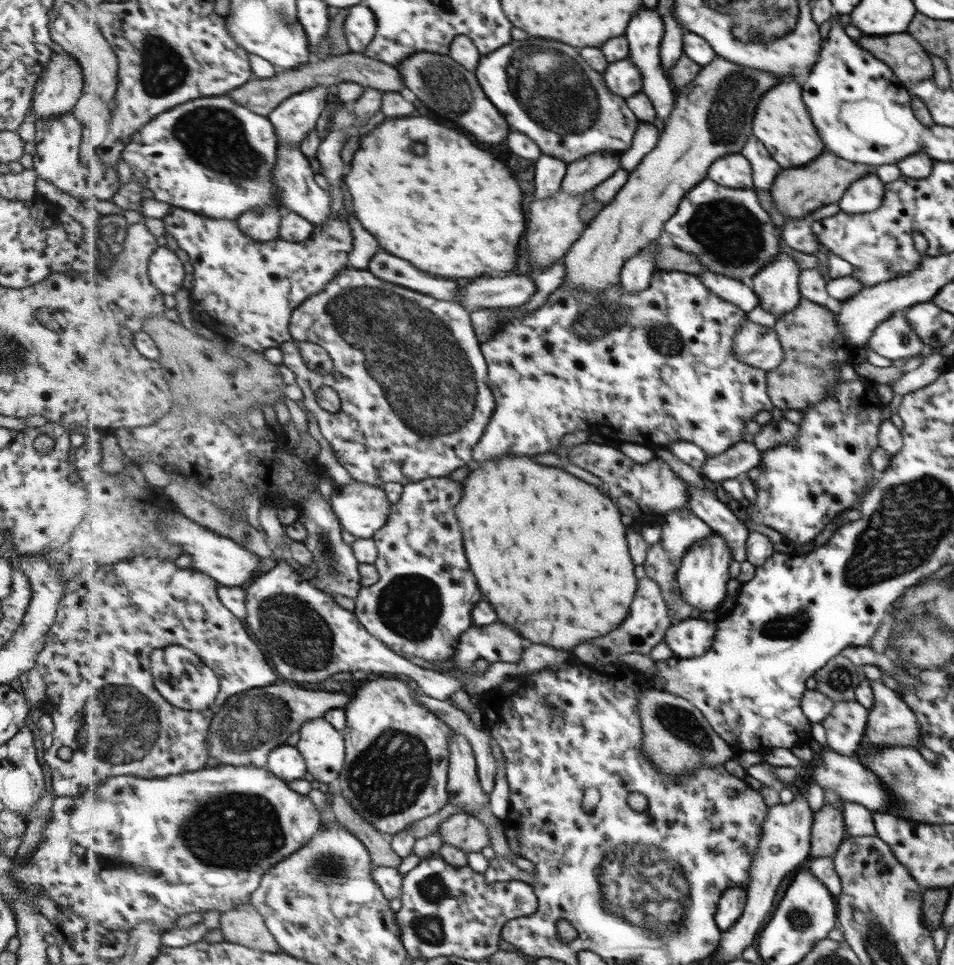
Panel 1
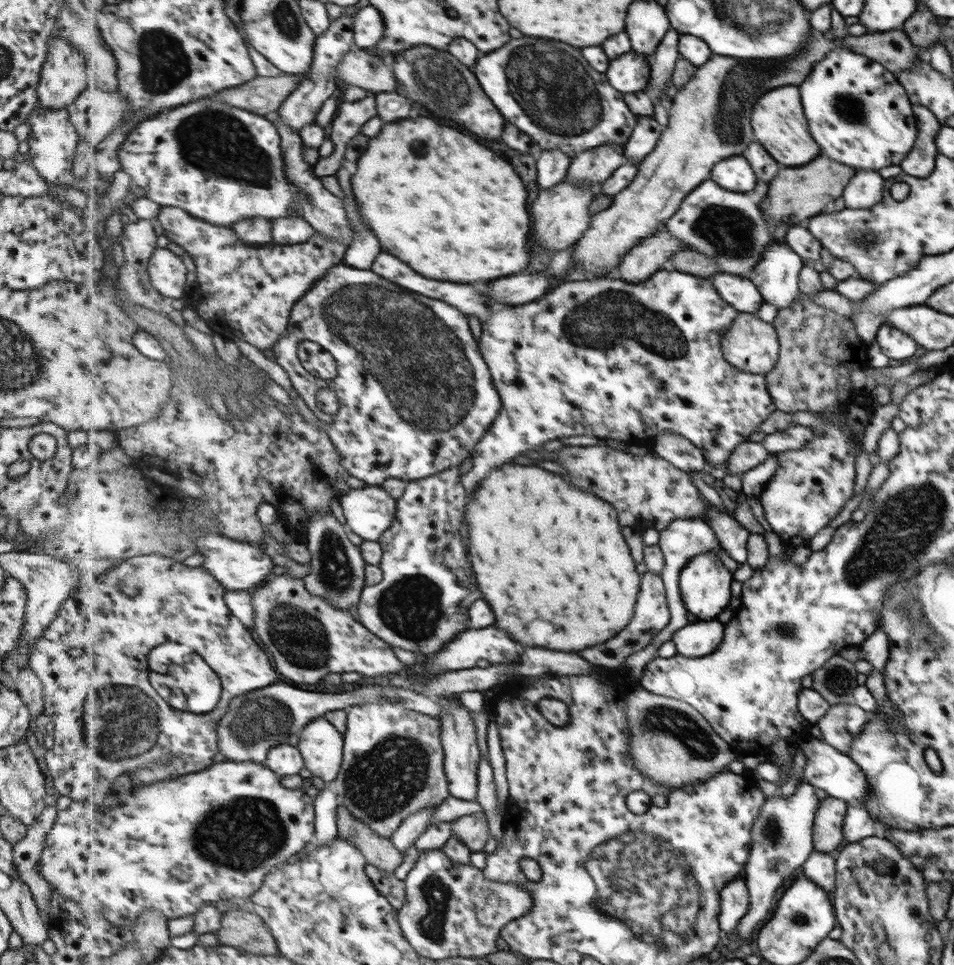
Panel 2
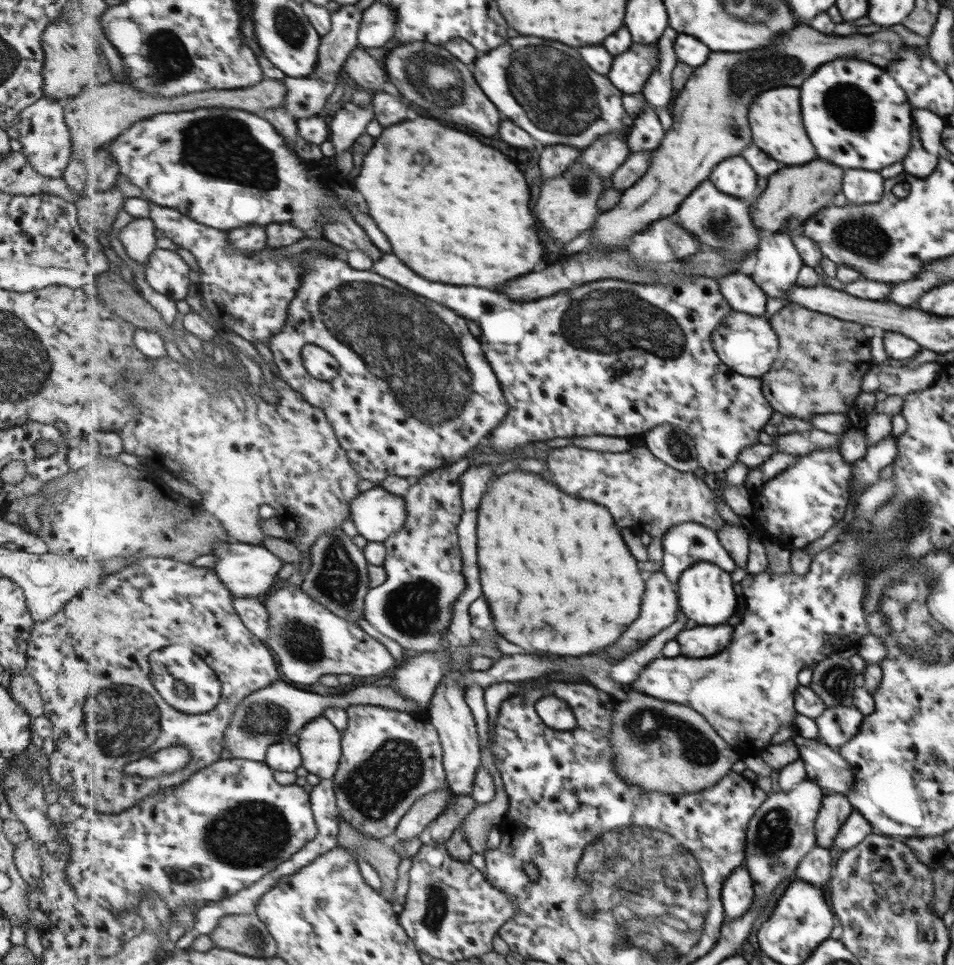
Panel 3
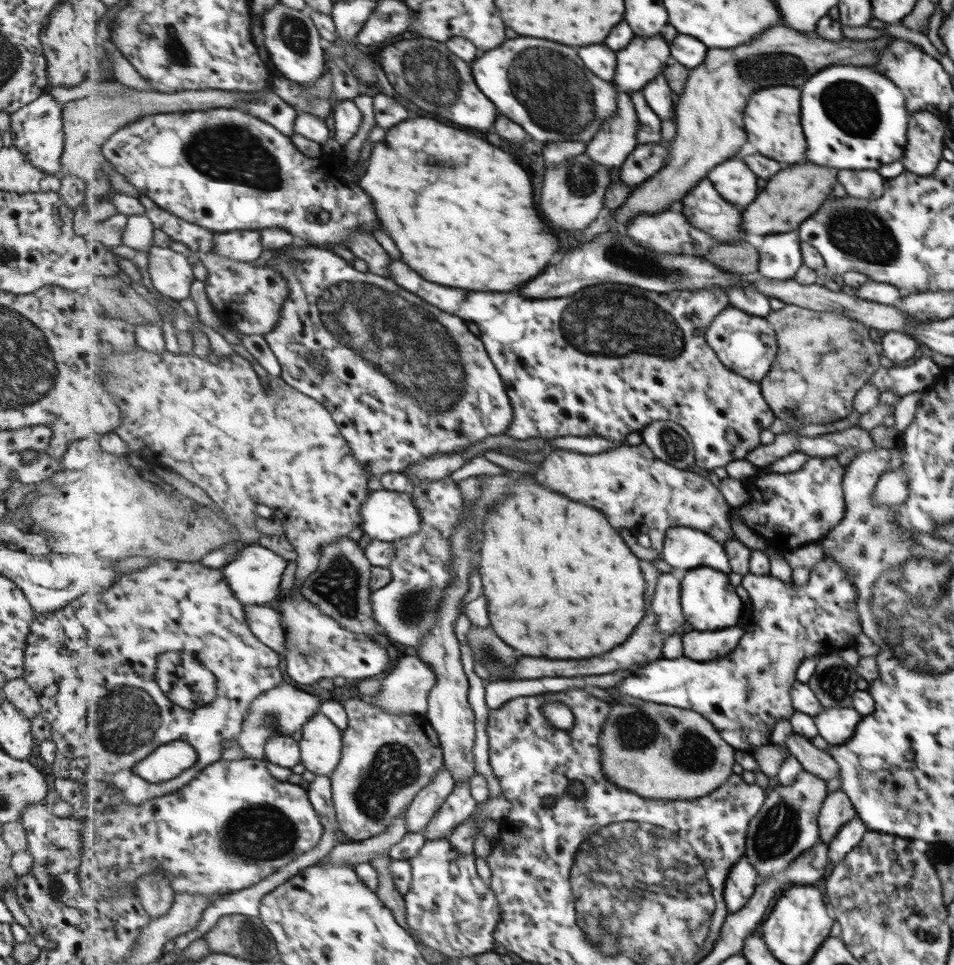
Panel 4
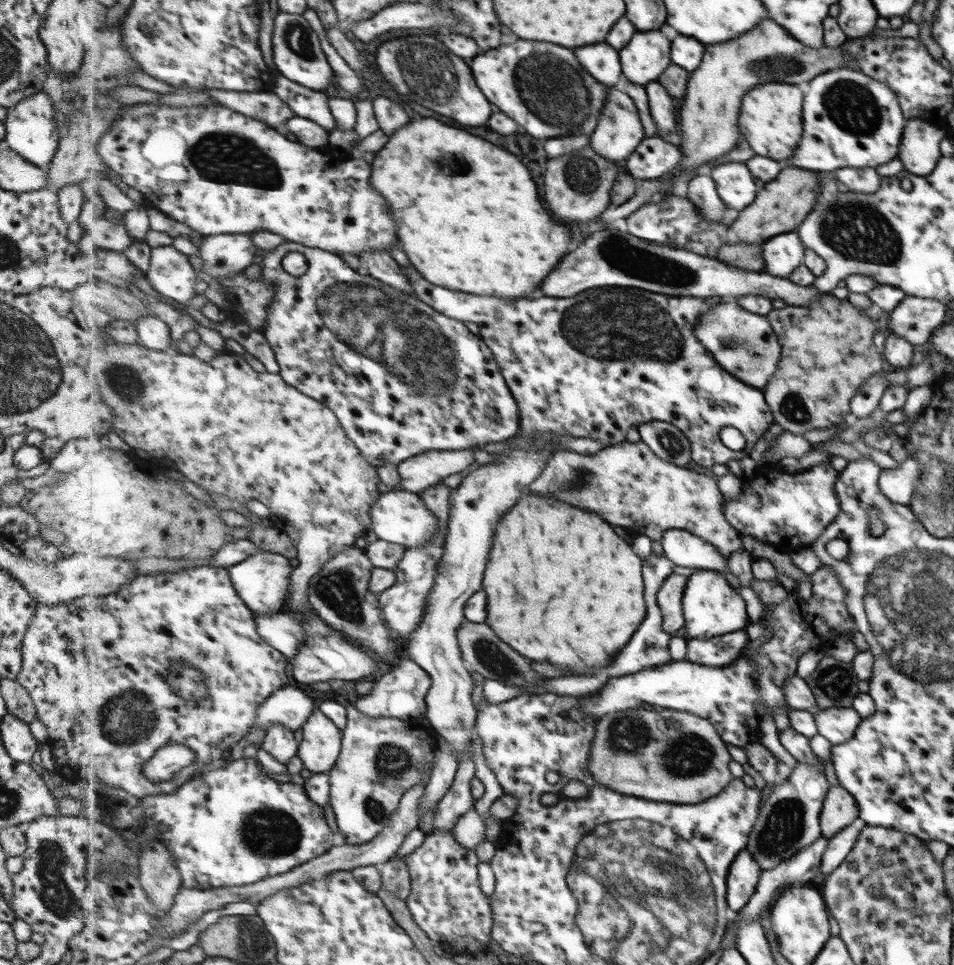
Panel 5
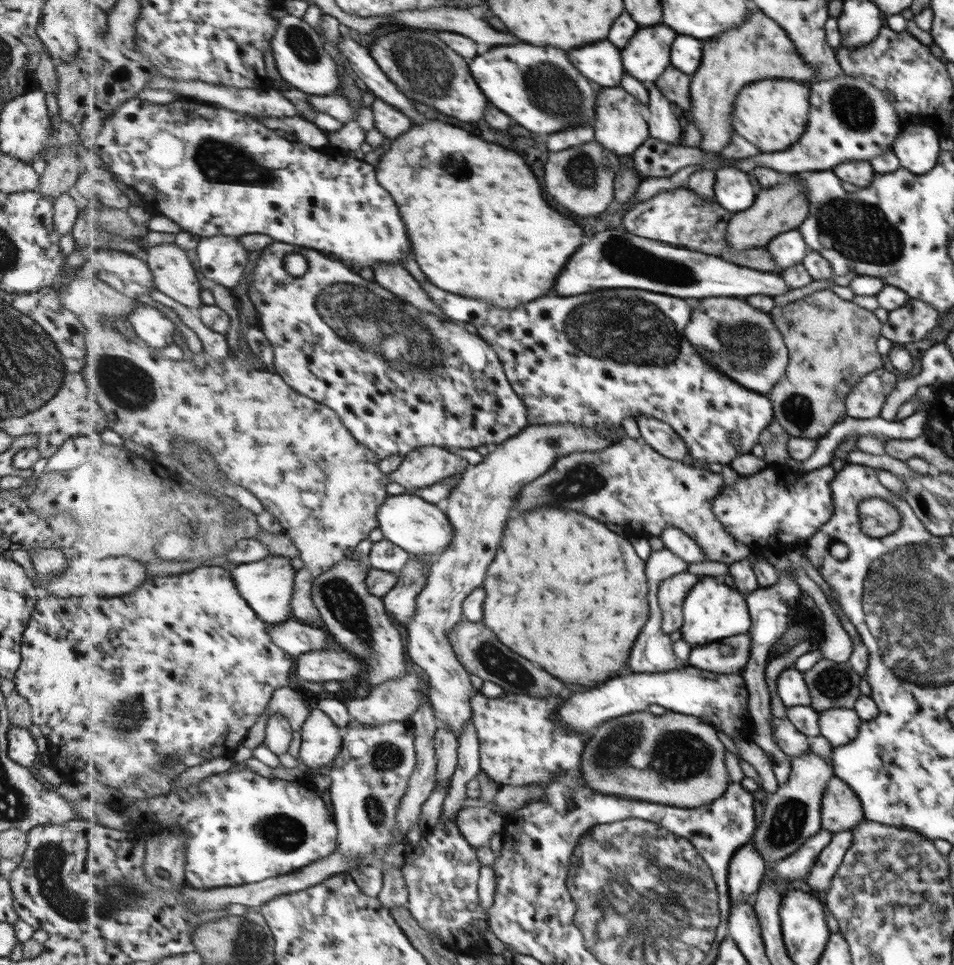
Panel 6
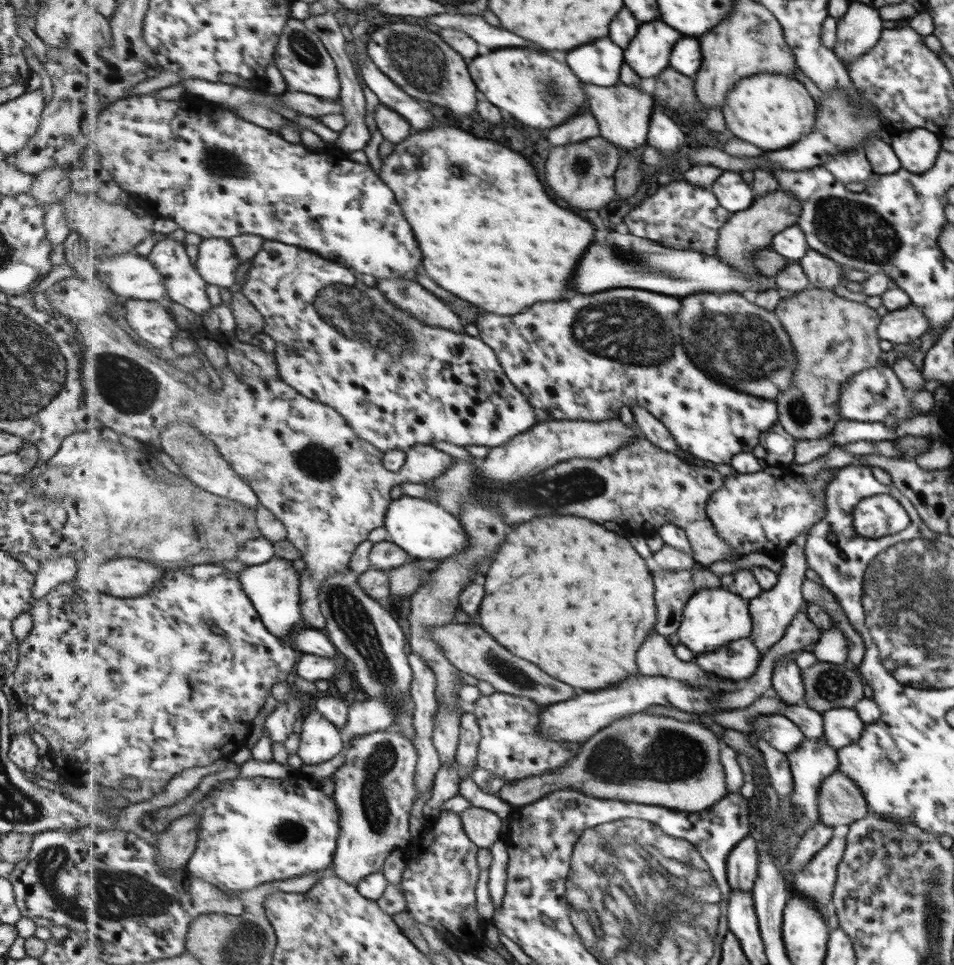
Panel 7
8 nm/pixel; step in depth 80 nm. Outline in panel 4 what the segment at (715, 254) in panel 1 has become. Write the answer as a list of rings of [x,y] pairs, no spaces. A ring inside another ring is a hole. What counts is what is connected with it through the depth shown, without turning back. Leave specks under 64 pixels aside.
[[[709,178],[701,182],[681,202],[687,222],[711,234],[718,244],[741,242],[745,208],[727,201]]]

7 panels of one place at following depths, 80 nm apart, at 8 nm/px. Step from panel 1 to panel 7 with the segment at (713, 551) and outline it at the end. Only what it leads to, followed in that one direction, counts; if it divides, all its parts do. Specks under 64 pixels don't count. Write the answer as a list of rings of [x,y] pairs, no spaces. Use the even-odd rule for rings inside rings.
[[[712,586],[700,590],[690,598],[684,609],[682,625],[677,632],[679,642],[697,655],[713,653],[721,646],[751,636],[750,602],[733,589]]]

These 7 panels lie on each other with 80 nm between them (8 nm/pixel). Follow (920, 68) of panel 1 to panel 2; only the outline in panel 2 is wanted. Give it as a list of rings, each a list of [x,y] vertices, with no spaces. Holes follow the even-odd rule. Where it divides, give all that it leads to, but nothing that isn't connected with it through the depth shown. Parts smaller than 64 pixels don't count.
[[[811,28],[796,55],[771,63],[714,54],[709,62],[698,67],[694,78],[672,99],[667,127],[657,148],[640,164],[639,175],[613,198],[609,209],[595,214],[590,229],[576,244],[574,263],[586,270],[585,280],[609,277],[635,246],[641,246],[645,238],[655,236],[659,226],[678,213],[693,190],[711,179],[718,162],[743,154],[751,144],[754,101],[775,88],[801,84],[812,66],[823,60],[835,46],[849,47],[855,54],[873,59],[895,75],[926,59],[915,55],[915,44],[897,29],[866,32],[859,36],[845,34],[842,38],[829,40]]]

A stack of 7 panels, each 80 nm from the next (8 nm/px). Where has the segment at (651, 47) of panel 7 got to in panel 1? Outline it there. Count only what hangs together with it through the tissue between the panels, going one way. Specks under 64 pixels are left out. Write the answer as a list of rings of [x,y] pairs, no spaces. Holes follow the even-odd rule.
[[[632,58],[609,64],[606,72],[606,81],[611,90],[620,97],[628,99],[641,93],[644,88],[642,70],[632,61]]]

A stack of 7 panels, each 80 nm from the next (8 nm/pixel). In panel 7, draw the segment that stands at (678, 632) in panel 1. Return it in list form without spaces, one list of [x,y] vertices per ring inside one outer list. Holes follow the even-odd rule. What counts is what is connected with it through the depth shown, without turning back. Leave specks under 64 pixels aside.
[[[749,637],[730,642],[713,653],[697,655],[693,664],[699,664],[707,673],[739,681],[751,678],[757,672],[761,659],[762,656]]]

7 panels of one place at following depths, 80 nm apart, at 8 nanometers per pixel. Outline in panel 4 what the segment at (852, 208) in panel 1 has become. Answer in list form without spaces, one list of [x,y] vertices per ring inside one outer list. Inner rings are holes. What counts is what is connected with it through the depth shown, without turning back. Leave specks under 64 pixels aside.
[[[836,170],[836,180],[849,197],[861,200],[879,198],[885,186],[885,180],[875,170]]]

